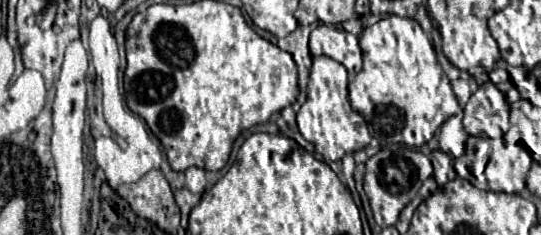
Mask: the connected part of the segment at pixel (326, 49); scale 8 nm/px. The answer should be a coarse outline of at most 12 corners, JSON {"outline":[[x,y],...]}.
{"outline":[[335,25],[311,31],[313,57],[327,55],[349,71],[361,71],[357,37]]}

